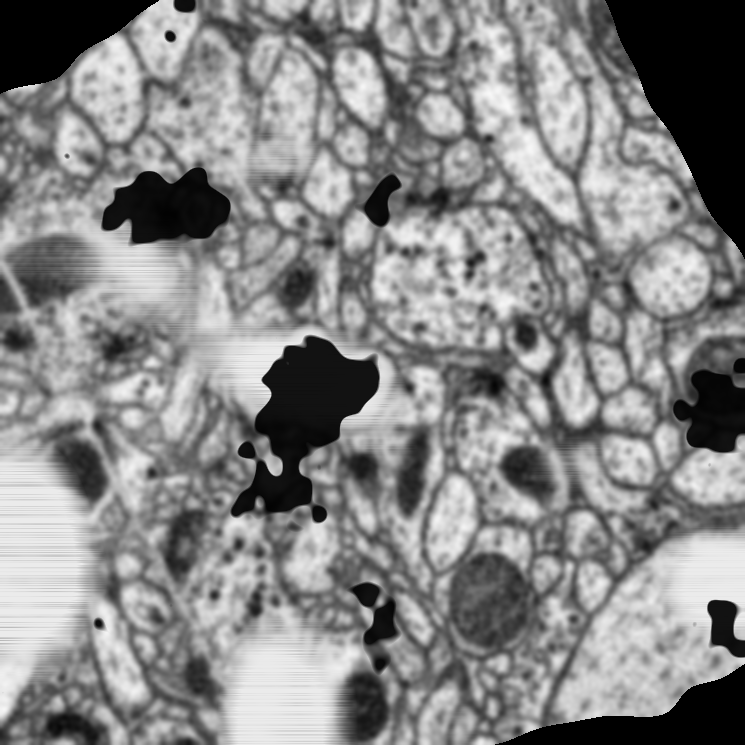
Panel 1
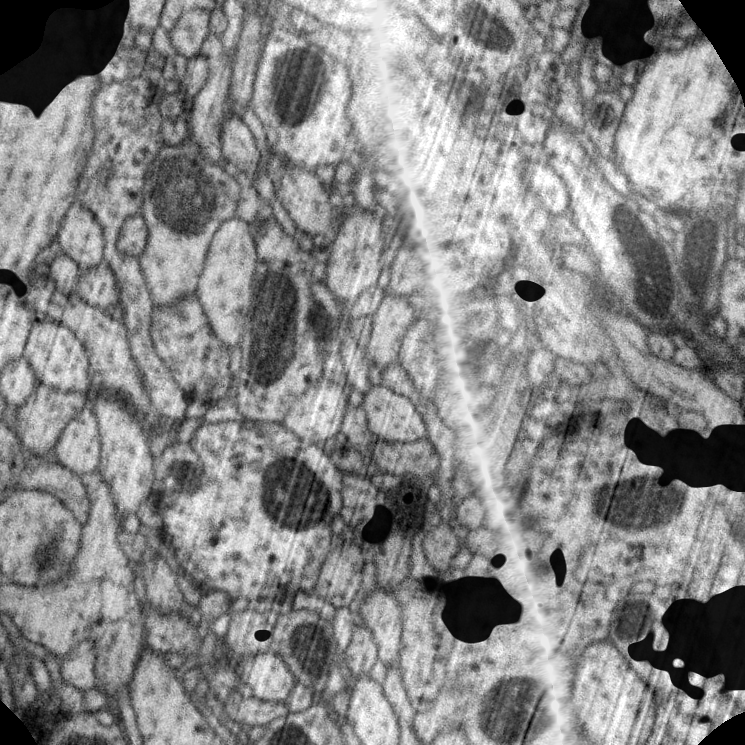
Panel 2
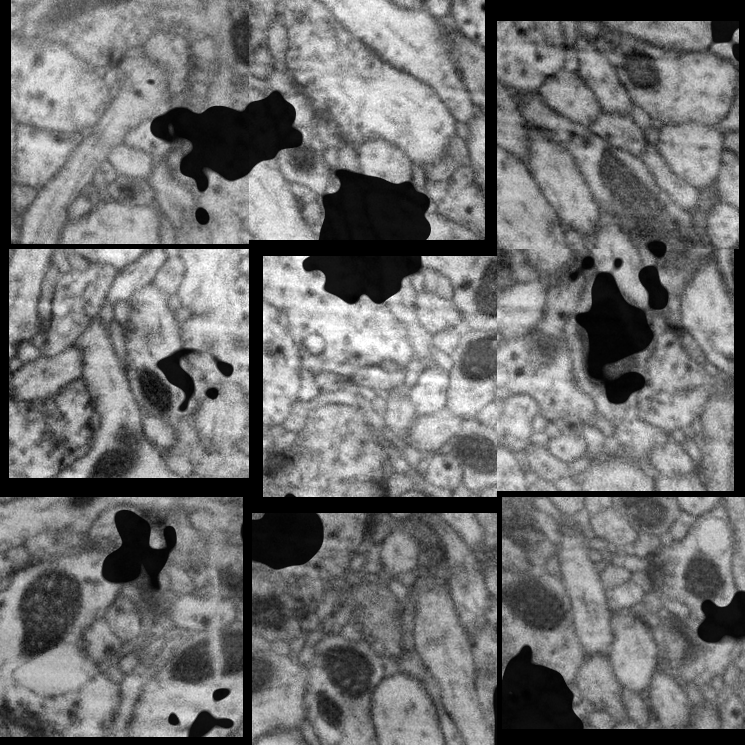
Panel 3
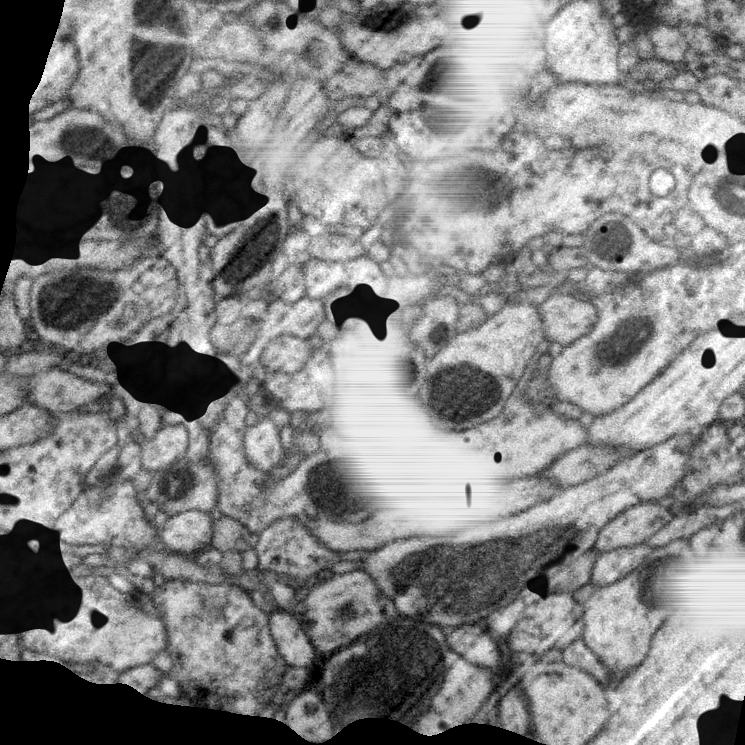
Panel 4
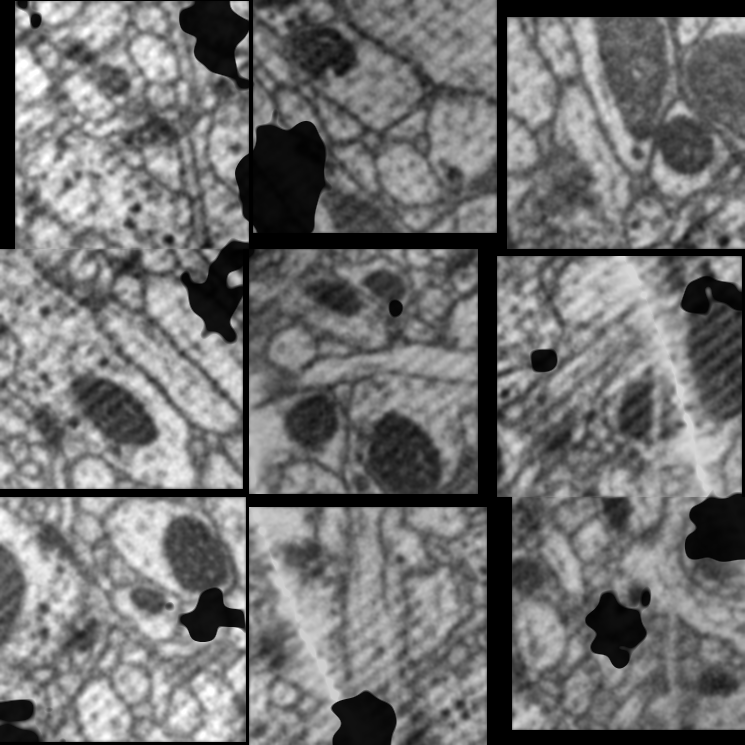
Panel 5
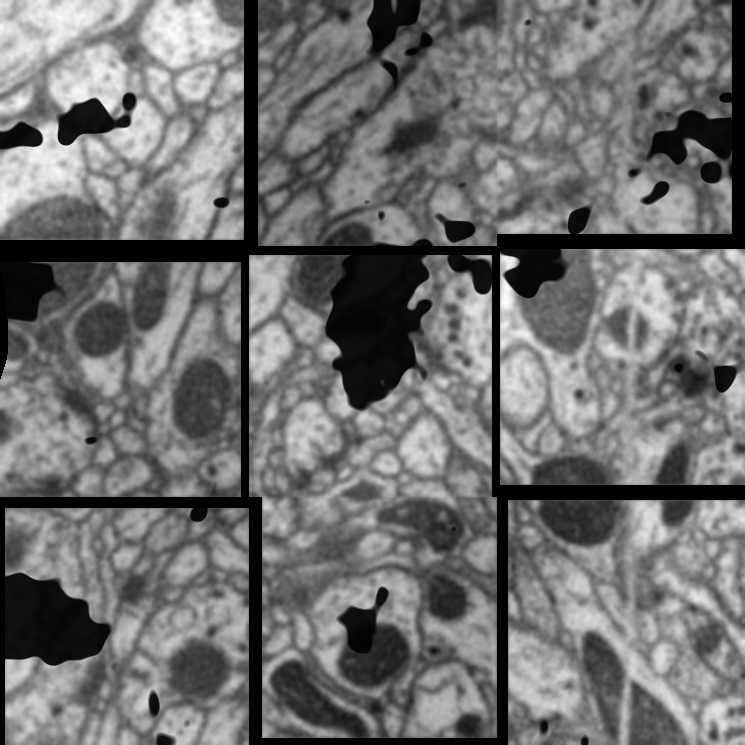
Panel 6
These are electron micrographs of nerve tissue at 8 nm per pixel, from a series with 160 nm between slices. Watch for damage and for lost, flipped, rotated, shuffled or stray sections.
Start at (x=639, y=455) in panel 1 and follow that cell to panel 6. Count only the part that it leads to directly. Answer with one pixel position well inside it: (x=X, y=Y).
(x=136, y=128)

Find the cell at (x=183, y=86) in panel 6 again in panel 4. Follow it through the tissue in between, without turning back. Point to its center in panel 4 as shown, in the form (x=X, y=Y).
(x=609, y=569)

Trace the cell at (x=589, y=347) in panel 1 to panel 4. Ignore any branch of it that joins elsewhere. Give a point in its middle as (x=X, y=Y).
(x=471, y=643)

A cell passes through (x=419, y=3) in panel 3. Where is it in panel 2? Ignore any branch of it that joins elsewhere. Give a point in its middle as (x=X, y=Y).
(x=237, y=147)

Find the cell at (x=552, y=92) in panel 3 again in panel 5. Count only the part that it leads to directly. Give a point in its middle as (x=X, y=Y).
(x=299, y=114)

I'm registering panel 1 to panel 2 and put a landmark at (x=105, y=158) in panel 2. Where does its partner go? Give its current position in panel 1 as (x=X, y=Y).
(x=561, y=645)

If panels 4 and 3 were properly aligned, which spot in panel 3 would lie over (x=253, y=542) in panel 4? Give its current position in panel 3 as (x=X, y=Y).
(x=681, y=440)

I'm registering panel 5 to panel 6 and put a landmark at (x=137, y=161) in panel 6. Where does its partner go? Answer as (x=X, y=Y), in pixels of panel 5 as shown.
(x=405, y=215)

